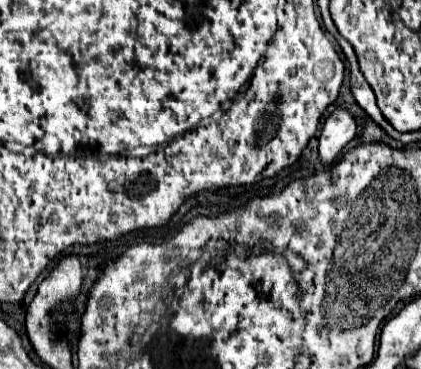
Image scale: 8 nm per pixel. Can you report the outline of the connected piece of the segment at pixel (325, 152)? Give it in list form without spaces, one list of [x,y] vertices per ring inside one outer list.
[[[337,109],[333,111],[319,135],[319,161],[321,165],[331,165],[341,149],[355,137],[355,119],[349,111]]]

